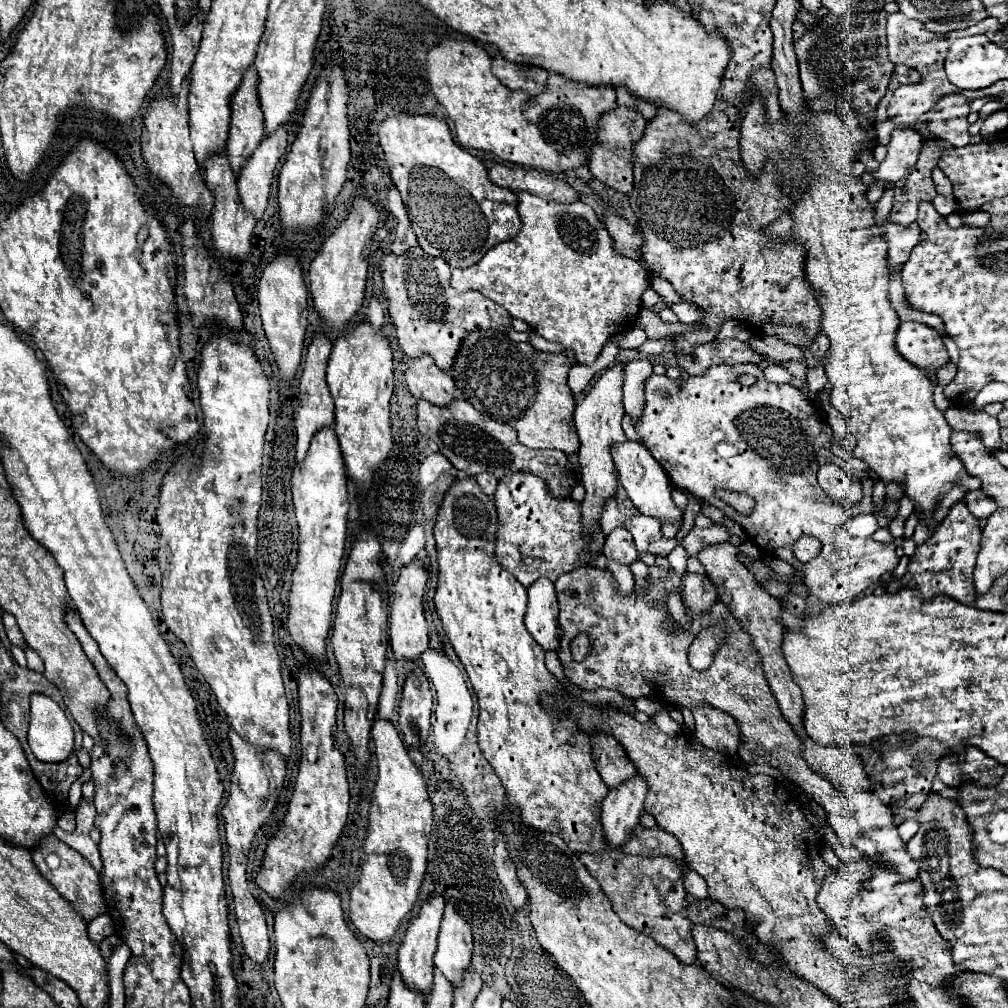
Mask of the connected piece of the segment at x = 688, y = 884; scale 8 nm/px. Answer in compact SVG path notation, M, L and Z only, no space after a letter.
M684 874L684 888L688 894L696 896L696 898L706 898L706 882L698 876L698 874Z

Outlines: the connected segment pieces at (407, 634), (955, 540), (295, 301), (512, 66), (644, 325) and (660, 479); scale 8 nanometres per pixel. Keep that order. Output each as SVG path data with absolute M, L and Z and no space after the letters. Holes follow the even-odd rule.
M410 562L408 566L402 568L400 578L394 586L394 600L390 608L390 646L394 658L416 660L428 648L428 626L422 612L422 596L426 580L428 580L426 568L420 562Z
M956 502L950 508L948 516L940 522L936 532L924 544L916 548L914 556L910 558L906 574L902 578L894 578L886 586L886 592L894 594L900 588L914 582L924 600L930 600L932 596L938 596L938 594L946 594L962 604L972 604L976 600L976 592L972 584L972 570L976 564L976 554L980 550L980 536L982 536L982 530L978 526L978 518L970 514L964 502ZM918 554L928 554L928 556L924 556L924 560L918 562Z
M280 254L276 260L268 264L268 268L262 272L260 278L258 300L260 300L262 324L270 350L274 354L284 384L290 386L296 380L296 372L300 366L304 336L306 336L306 316L308 316L308 292L296 256Z
M500 52L492 58L492 72L498 76L498 80L510 88L510 90L522 90L530 98L542 94L546 90L548 70L532 64L518 64L508 62Z
M642 308L640 316L636 320L636 326L642 328L648 338L662 338L662 336L676 336L676 334L684 334L688 332L686 324L678 322L678 324L666 324L654 310L650 308Z
M626 440L624 444L612 444L612 458L614 458L614 466L620 474L620 484L624 486L624 490L628 492L630 500L634 502L634 506L646 514L646 516L654 516L660 522L674 522L678 524L682 520L682 512L680 508L672 502L670 496L670 482L666 482L666 472L662 470L662 466L650 456L648 448L642 442L634 442L634 440Z

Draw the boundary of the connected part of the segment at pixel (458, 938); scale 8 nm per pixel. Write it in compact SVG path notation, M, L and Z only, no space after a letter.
M446 904L442 928L438 934L438 950L434 954L436 970L444 974L444 978L454 986L462 986L464 972L470 968L472 960L472 932L464 918Z

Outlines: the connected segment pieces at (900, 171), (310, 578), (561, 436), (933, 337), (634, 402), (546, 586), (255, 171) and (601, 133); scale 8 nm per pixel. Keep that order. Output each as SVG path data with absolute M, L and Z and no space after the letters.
M912 128L894 130L890 134L890 142L886 144L886 150L888 150L886 158L872 172L872 176L886 182L898 182L912 170L918 158L920 146L922 146L922 138Z
M322 428L310 444L306 460L296 464L292 472L292 502L298 520L298 562L292 574L290 608L286 628L298 648L314 660L326 660L326 636L332 618L332 600L340 576L344 542L346 542L346 516L348 516L348 488L346 468L338 446L336 432Z
M472 330L456 358L450 370L450 376L460 390L460 394L480 412L488 414L492 420L504 422L510 428L518 432L520 444L528 448L556 448L564 454L572 454L578 450L578 434L574 428L574 398L568 390L568 370L570 362L566 354L546 354L534 350L528 342L514 342L506 334L496 330Z
M902 322L896 330L896 350L928 372L936 372L944 362L948 362L948 352L942 344L940 334L920 322Z
M638 358L624 366L624 408L626 414L636 420L644 404L644 382L652 374L652 362Z
M540 578L528 588L526 628L544 650L556 650L560 642L558 600L552 580Z
M280 128L274 136L266 136L256 152L250 156L250 160L244 164L240 178L238 178L238 194L240 202L246 212L250 212L256 220L262 218L266 206L268 206L268 196L270 196L270 186L274 178L274 168L280 162L280 158L286 154L286 130Z
M618 106L612 112L604 112L600 116L598 126L596 126L596 142L594 142L590 164L588 164L590 172L600 182L604 182L606 186L610 186L618 192L624 192L624 194L632 192L634 176L632 176L632 152L630 150L632 150L632 144L636 140L640 140L644 126L646 126L644 118L636 110L630 110L624 106Z

